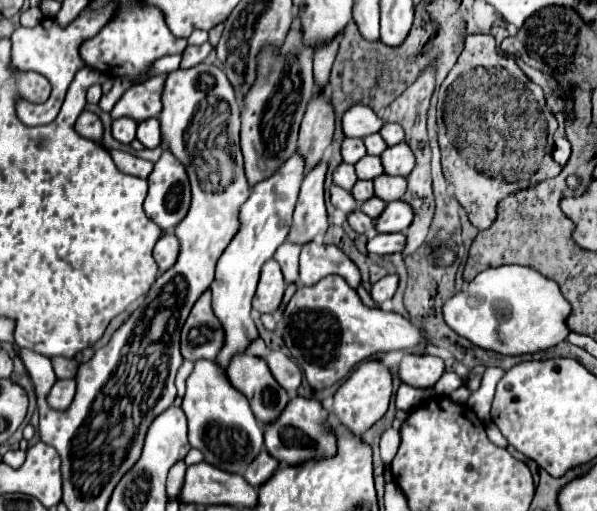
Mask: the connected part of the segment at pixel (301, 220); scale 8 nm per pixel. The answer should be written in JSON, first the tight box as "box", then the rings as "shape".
{"box":[288,161,328,243],"shape":[[[320,161],[316,167],[308,171],[302,181],[298,205],[294,211],[294,221],[288,239],[294,243],[308,243],[316,239],[320,231],[328,229],[328,213],[324,205],[324,179],[326,179],[328,163]]]}

